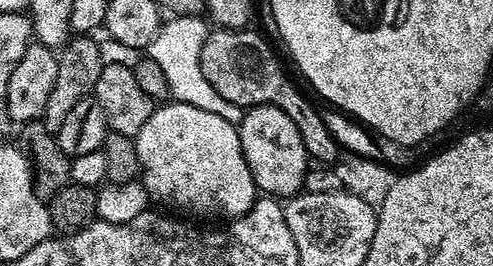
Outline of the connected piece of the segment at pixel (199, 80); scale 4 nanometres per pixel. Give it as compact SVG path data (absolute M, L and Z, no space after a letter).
M175 16L168 19L158 34L148 45L147 54L157 62L165 78L167 78L170 95L178 102L197 106L198 109L209 110L225 118L231 124L238 125L243 117L244 109L234 101L227 100L218 94L201 70L200 46L209 34L209 27L199 16Z

